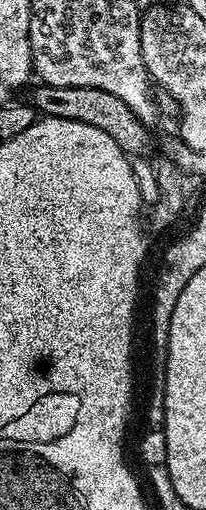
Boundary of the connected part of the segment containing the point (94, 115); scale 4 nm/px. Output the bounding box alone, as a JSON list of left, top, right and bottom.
[31,85,150,157]

